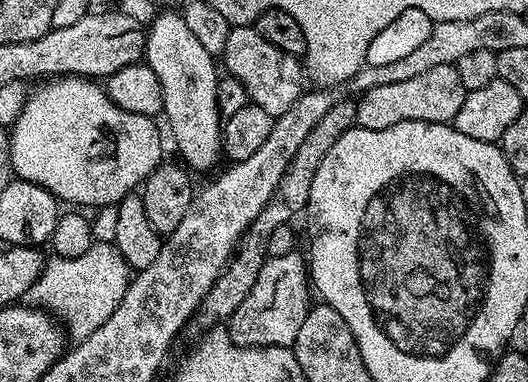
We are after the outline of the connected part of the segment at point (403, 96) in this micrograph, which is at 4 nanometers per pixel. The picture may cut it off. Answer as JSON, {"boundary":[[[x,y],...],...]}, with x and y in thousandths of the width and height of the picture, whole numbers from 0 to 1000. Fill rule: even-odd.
{"boundary":[[[830,170],[824,181],[807,181],[807,191],[792,191],[788,202],[773,212],[746,212],[742,223],[716,223],[688,241],[674,272],[674,330],[693,338],[739,338],[739,327],[754,327],[761,317],[854,325],[867,285],[875,285],[875,264],[886,243],[875,223],[873,204],[867,202],[864,173]]]}

